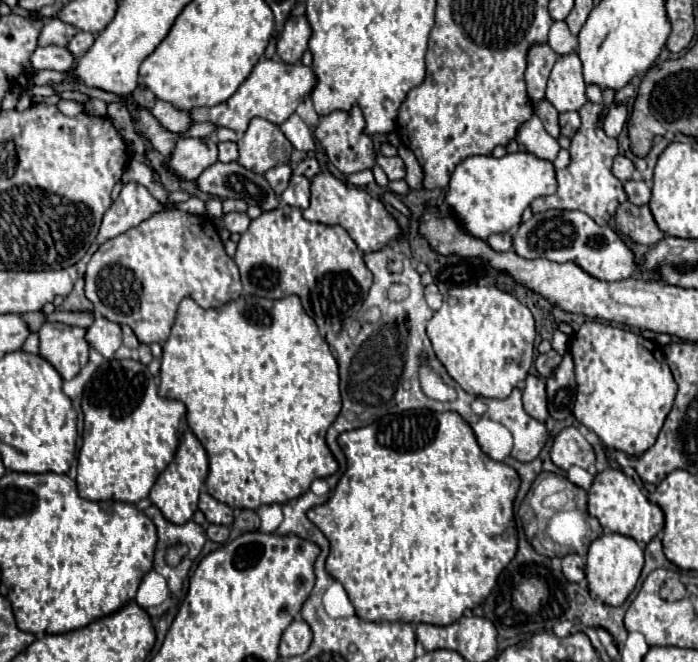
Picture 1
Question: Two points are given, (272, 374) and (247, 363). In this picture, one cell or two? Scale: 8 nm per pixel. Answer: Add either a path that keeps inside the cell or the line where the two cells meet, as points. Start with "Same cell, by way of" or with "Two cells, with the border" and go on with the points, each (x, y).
Same cell, by way of (262, 377), (255, 365)

